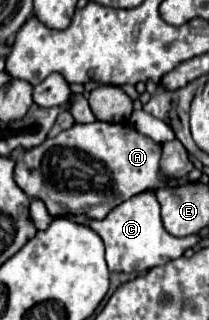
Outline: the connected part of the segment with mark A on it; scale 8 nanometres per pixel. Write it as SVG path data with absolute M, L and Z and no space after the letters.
M102 120L74 124L56 138L48 138L38 148L26 150L16 160L16 184L30 196L46 204L50 216L90 216L102 220L110 208L130 200L138 192L176 188L180 178L162 178L160 172L162 144L140 134L130 122L108 124Z

